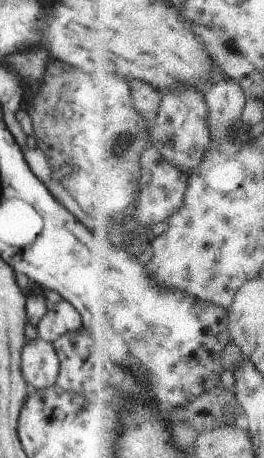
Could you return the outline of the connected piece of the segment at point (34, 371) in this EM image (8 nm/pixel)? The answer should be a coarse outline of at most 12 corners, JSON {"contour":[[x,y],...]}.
{"contour":[[39,336],[23,346],[20,368],[37,390],[62,373],[54,345]]}

